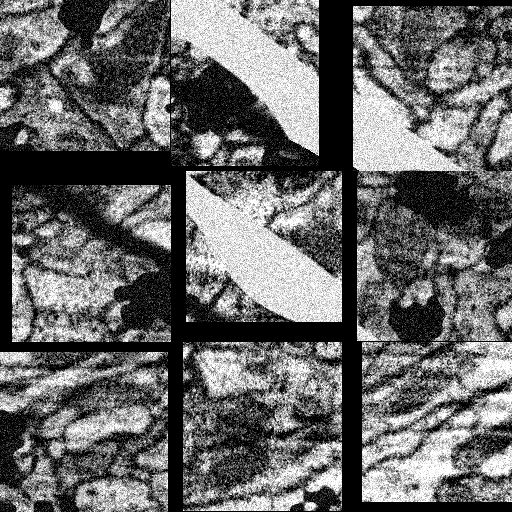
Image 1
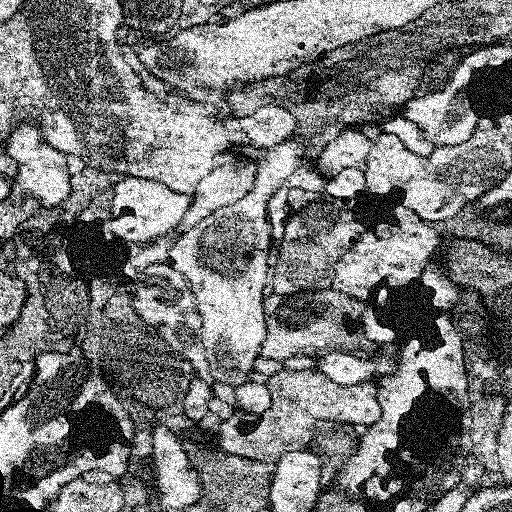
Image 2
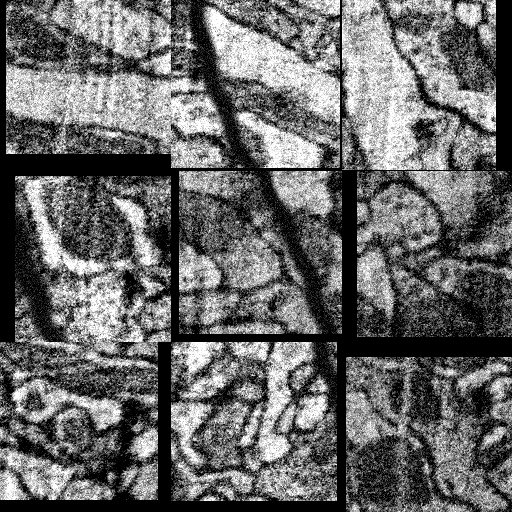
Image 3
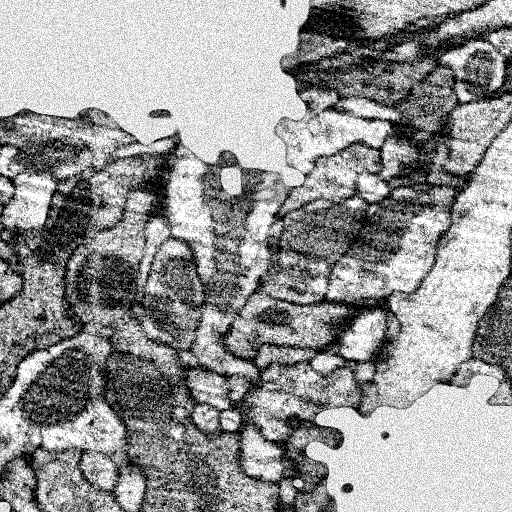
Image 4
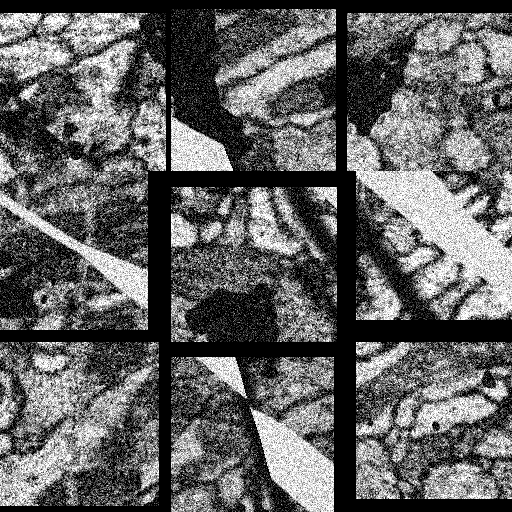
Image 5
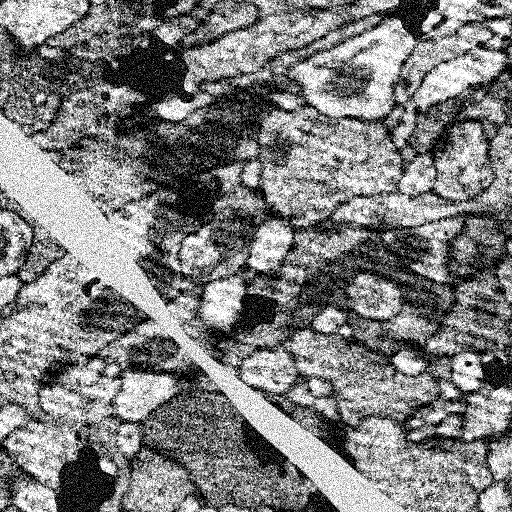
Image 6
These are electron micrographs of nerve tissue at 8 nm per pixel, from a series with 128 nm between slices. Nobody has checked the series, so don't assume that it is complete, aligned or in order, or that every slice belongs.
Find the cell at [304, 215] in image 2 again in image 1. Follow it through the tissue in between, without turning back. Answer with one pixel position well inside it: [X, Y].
[280, 1]

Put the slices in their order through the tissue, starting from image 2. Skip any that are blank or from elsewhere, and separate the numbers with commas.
2, 4, 3, 1, 5, 6

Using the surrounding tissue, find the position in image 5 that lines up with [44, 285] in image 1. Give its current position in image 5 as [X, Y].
[381, 125]

